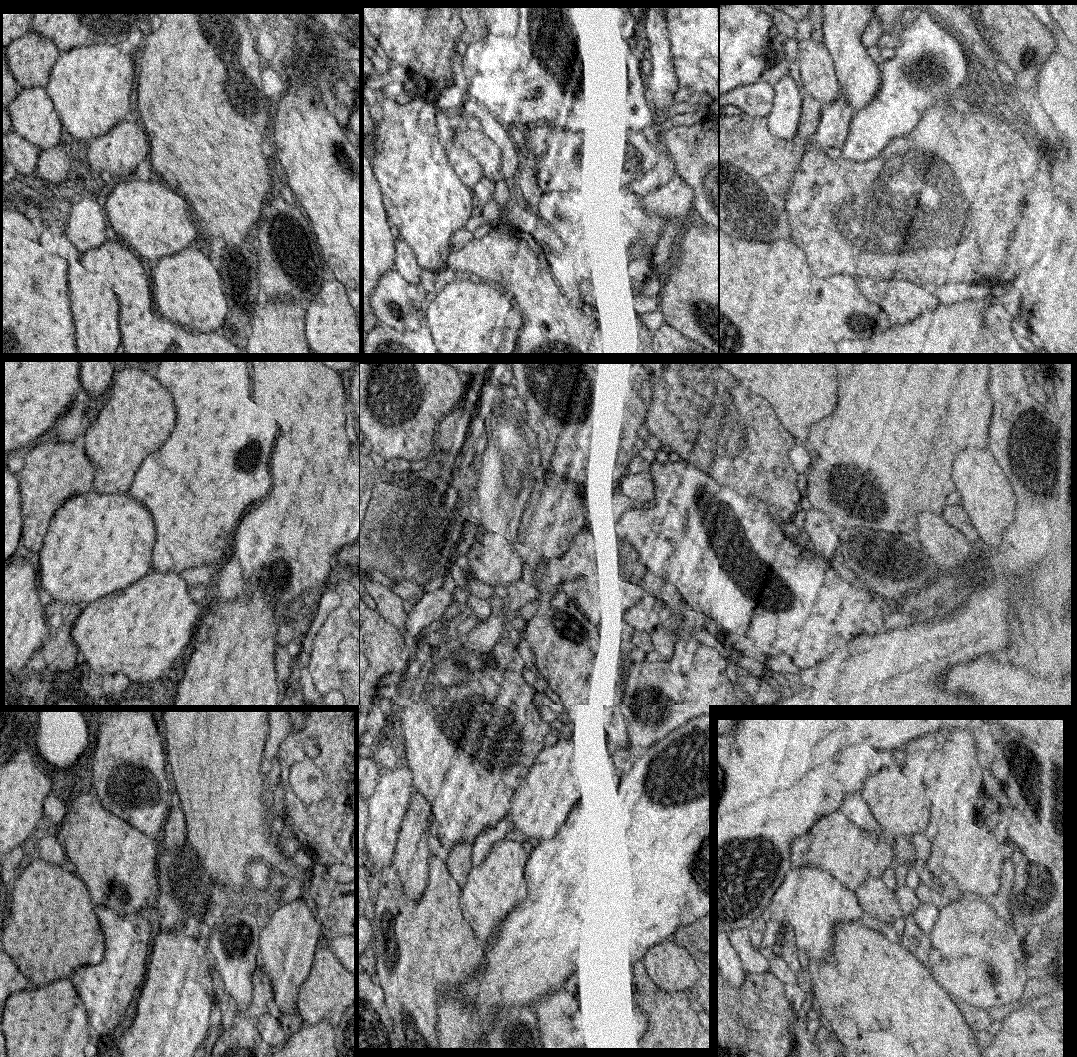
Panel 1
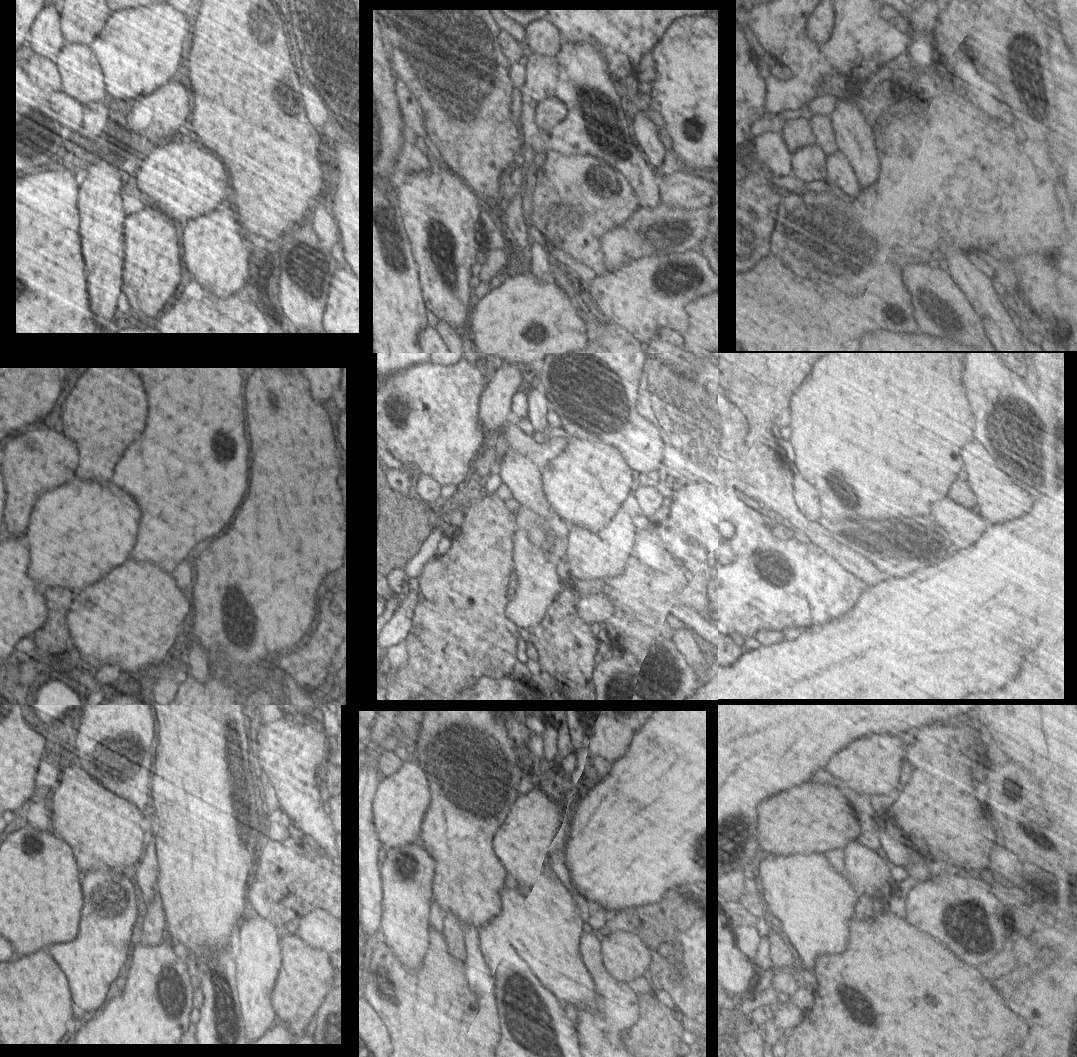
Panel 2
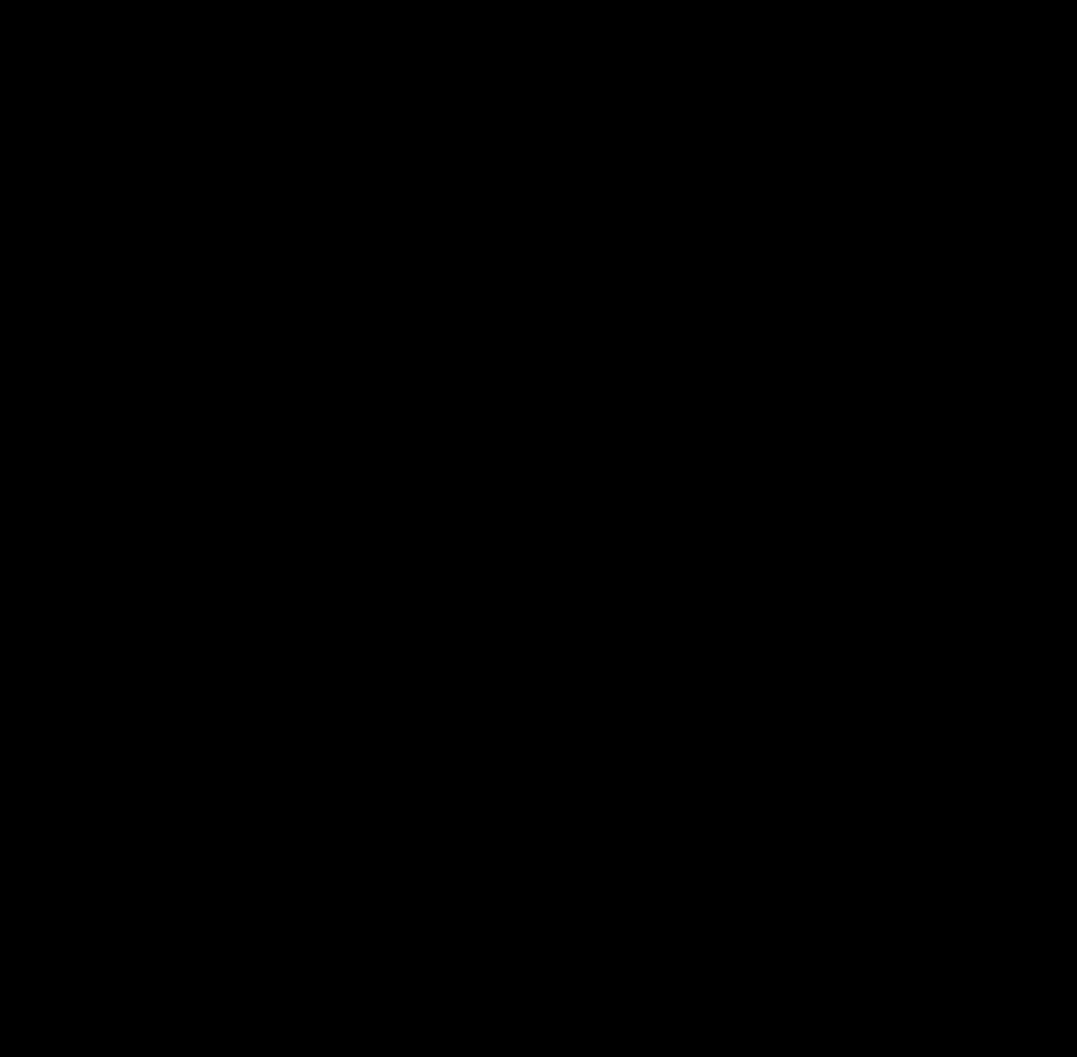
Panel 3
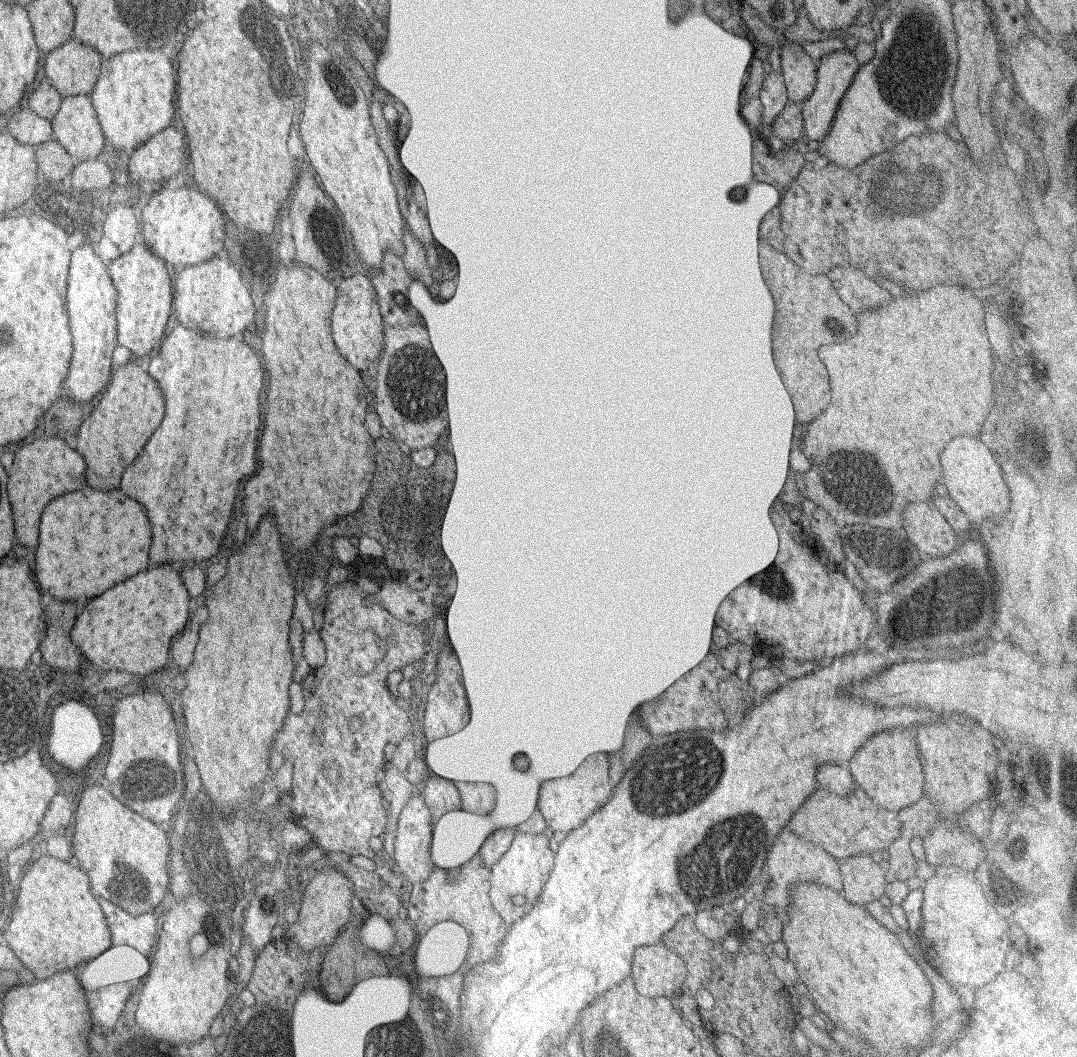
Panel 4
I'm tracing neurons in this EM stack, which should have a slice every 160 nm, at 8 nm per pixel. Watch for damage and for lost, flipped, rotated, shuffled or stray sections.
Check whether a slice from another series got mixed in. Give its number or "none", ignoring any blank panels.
none

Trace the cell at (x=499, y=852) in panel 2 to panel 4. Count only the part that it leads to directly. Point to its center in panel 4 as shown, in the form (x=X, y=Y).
(x=577, y=783)

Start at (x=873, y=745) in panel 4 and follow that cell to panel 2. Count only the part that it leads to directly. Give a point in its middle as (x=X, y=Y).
(x=872, y=765)

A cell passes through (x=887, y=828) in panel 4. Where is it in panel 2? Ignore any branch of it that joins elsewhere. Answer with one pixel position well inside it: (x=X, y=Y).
(x=813, y=818)

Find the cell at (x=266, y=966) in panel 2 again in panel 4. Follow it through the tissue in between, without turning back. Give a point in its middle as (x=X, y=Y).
(x=325, y=908)

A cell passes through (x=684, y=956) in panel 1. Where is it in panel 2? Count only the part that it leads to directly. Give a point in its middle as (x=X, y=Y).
(x=627, y=957)

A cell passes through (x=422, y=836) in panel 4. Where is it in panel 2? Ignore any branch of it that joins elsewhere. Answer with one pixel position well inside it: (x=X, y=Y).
(x=401, y=801)

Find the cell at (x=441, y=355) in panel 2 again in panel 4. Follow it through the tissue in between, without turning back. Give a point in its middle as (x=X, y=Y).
(x=400, y=298)

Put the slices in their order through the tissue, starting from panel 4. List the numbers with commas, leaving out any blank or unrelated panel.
4, 1, 2

